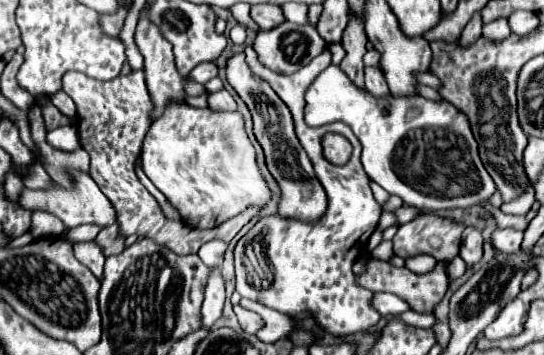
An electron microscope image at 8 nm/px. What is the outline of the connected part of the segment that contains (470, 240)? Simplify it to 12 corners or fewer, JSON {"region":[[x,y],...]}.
{"region":[[464,230],[460,256],[468,266],[482,258],[482,230]]}

